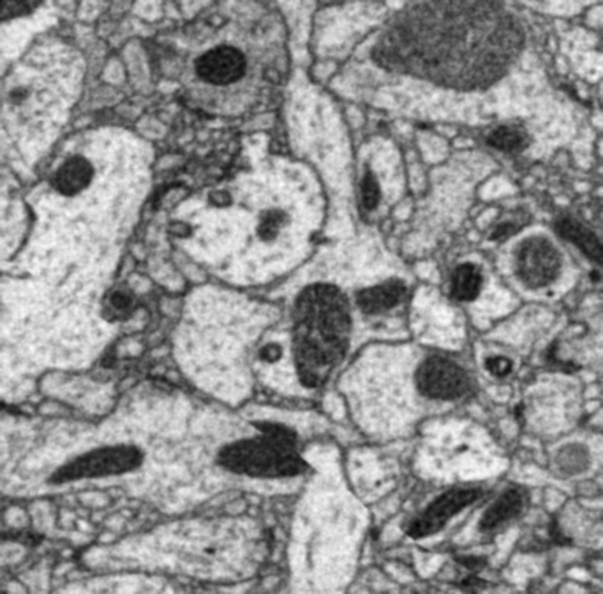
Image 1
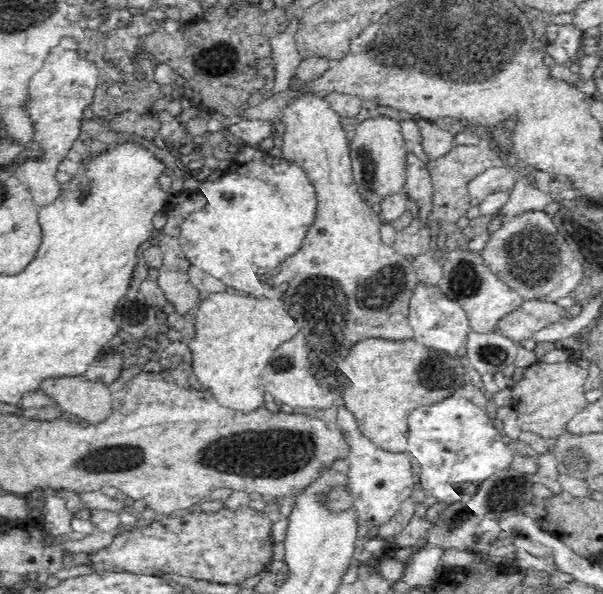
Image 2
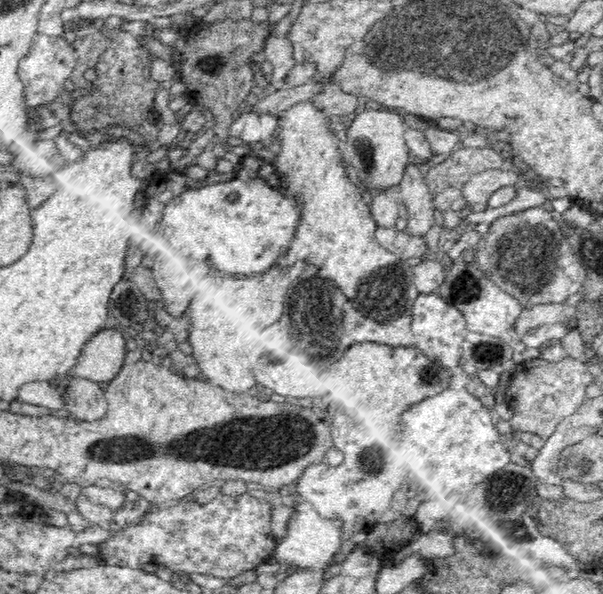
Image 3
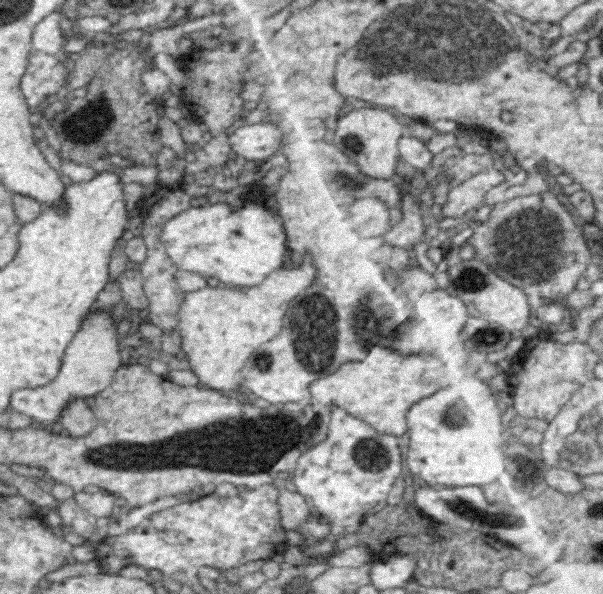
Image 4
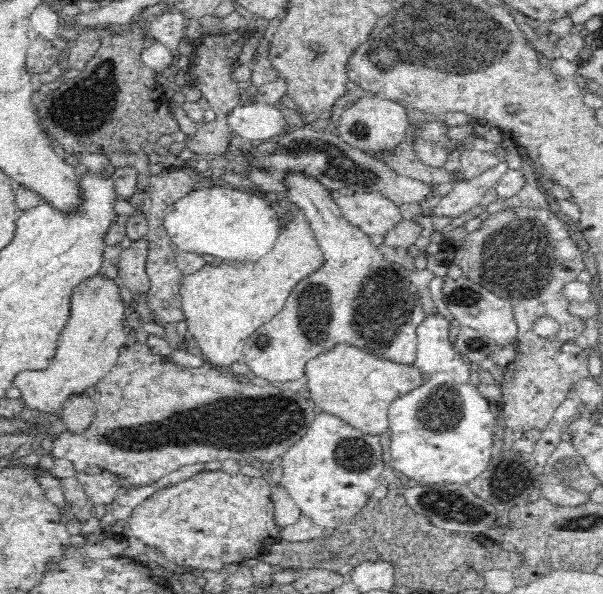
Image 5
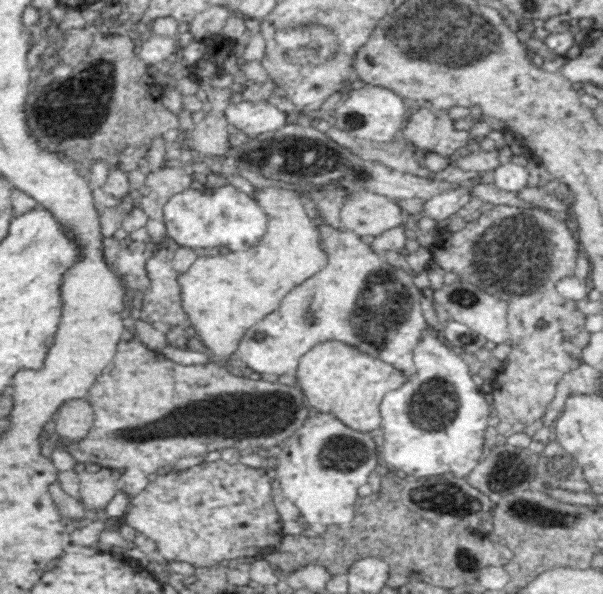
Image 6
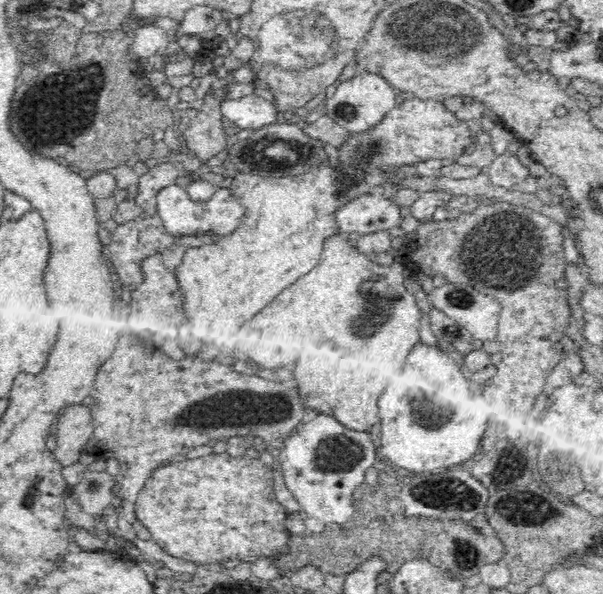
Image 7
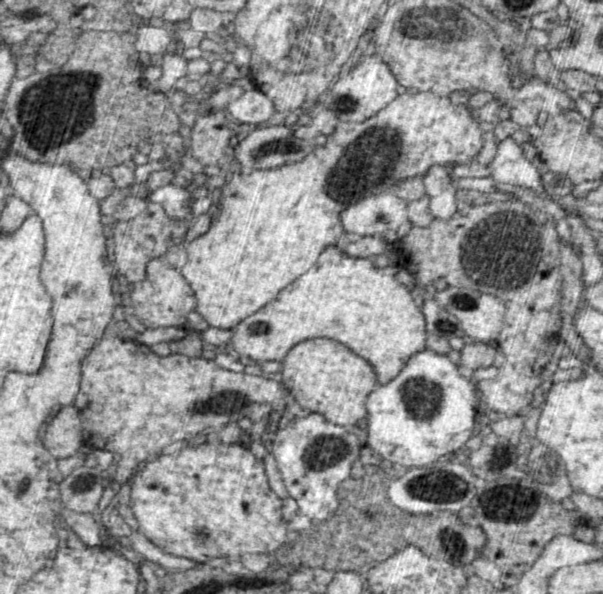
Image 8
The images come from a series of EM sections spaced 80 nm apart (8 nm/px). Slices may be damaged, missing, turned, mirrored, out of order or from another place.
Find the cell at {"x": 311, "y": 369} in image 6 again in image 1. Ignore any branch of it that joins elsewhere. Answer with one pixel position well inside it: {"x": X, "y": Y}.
{"x": 388, "y": 388}

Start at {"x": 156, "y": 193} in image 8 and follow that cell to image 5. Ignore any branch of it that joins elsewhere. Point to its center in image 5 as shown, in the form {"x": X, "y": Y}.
{"x": 228, "y": 223}

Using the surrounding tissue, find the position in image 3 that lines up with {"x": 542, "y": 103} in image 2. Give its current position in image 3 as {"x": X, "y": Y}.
{"x": 545, "y": 108}

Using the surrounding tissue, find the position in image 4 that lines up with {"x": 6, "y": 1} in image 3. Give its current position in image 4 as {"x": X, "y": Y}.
{"x": 7, "y": 20}

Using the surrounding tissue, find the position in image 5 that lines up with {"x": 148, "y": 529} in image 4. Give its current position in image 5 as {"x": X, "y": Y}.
{"x": 152, "y": 514}

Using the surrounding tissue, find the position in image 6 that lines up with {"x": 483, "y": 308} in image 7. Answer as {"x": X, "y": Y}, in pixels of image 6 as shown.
{"x": 488, "y": 309}

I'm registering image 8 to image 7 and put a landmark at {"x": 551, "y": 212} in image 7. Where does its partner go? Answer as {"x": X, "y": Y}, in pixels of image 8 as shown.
{"x": 556, "y": 213}

